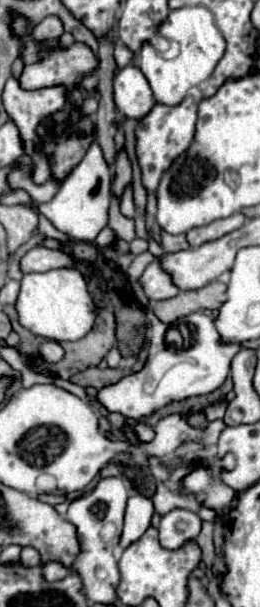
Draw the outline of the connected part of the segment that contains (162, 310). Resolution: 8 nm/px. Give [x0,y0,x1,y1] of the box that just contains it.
[152,281,226,323]

